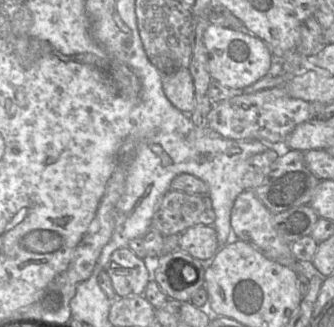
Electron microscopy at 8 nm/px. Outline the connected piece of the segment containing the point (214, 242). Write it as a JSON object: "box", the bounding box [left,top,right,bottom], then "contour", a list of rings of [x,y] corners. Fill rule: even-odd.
{"box":[179,225,219,260],"contour":[[[194,225],[179,235],[179,249],[194,258],[206,260],[214,257],[219,250],[217,233],[213,225]]]}

